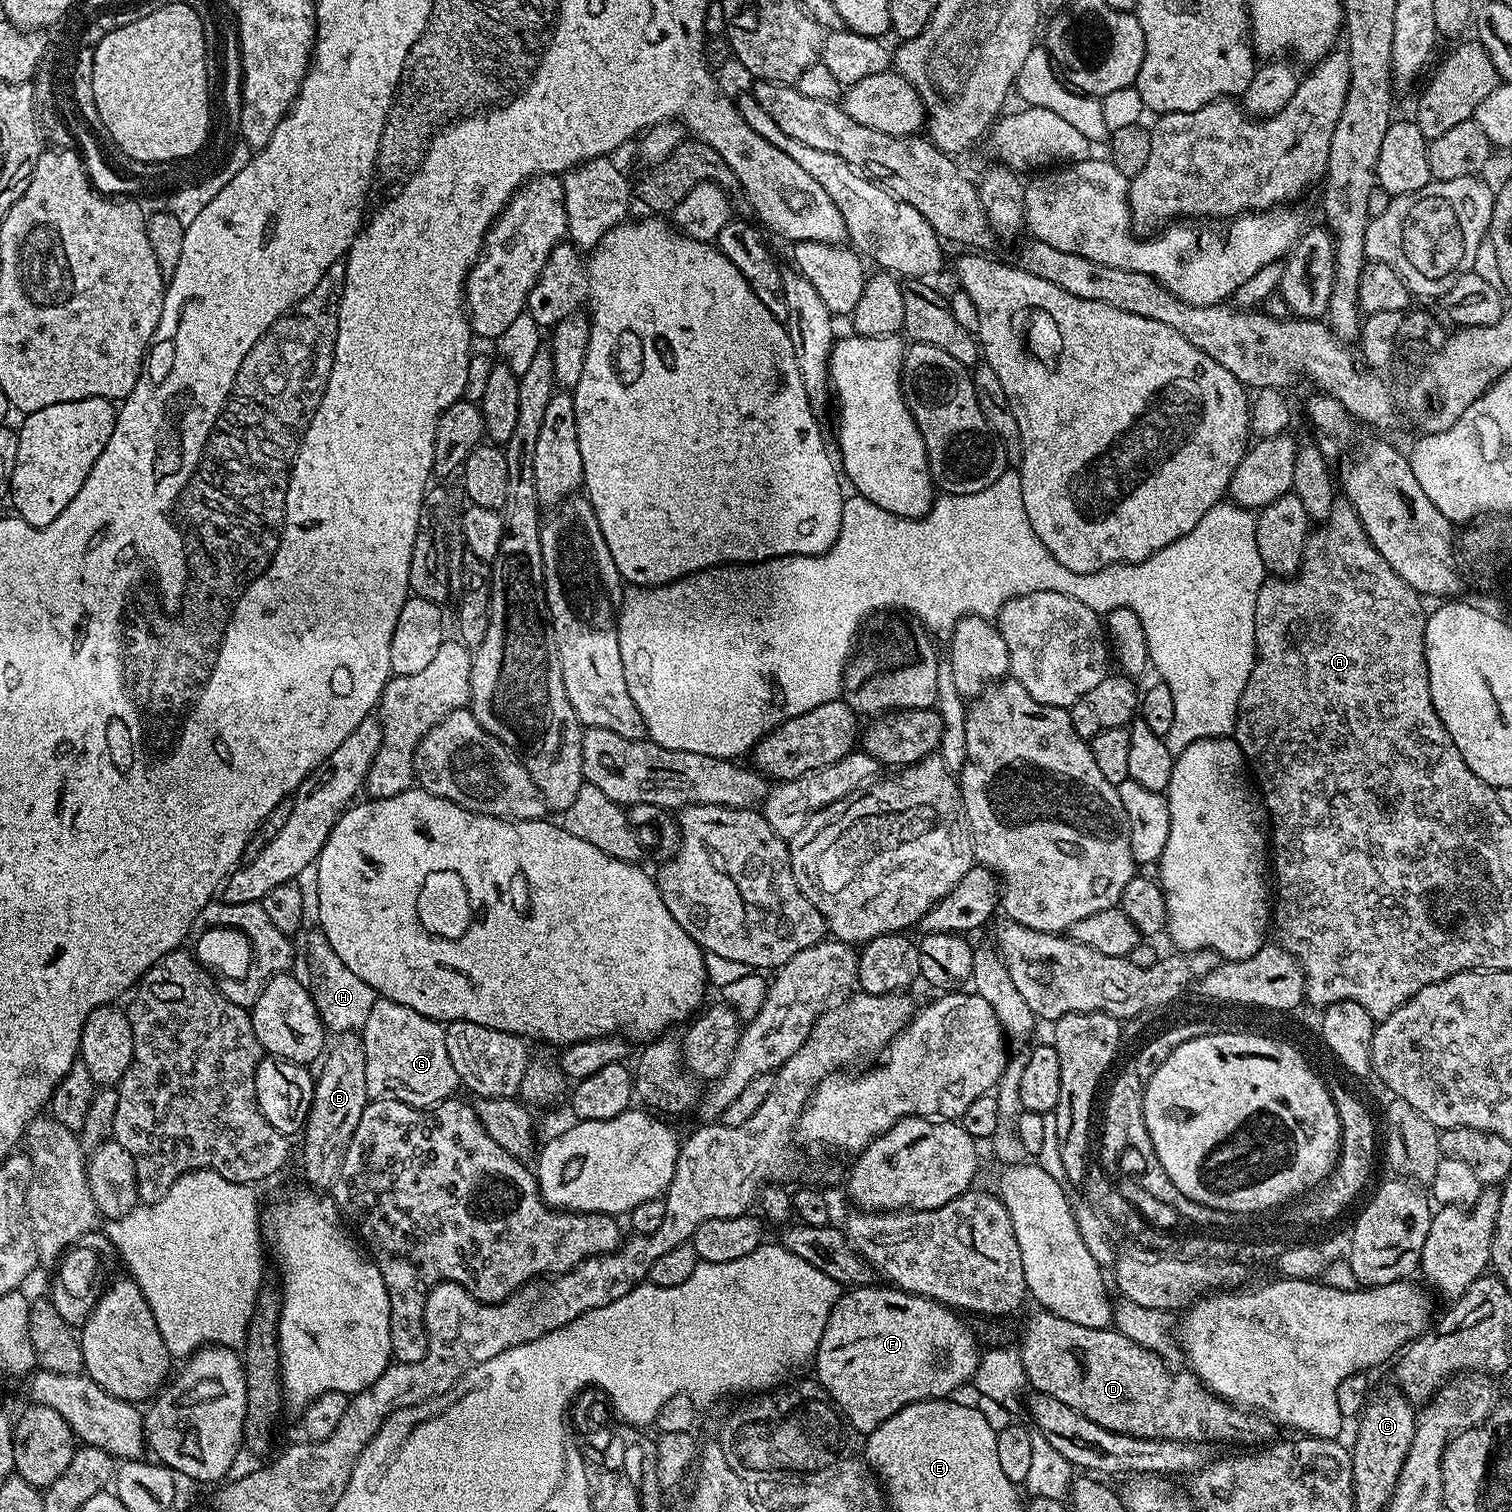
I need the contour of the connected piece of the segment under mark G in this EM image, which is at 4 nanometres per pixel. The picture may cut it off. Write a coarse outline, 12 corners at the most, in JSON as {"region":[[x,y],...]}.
{"region":[[377,998],[369,1097],[431,1109],[458,1088],[445,1025]]}

